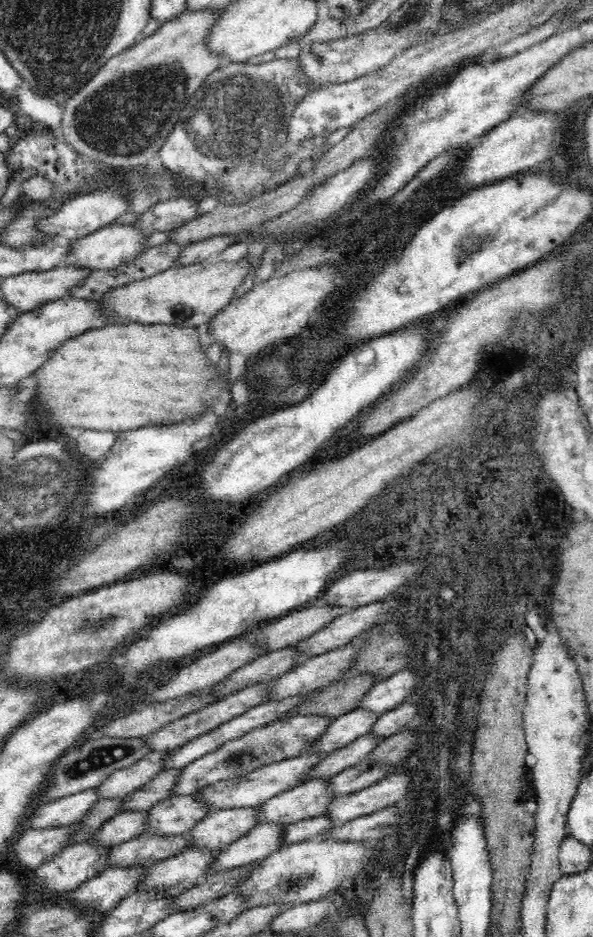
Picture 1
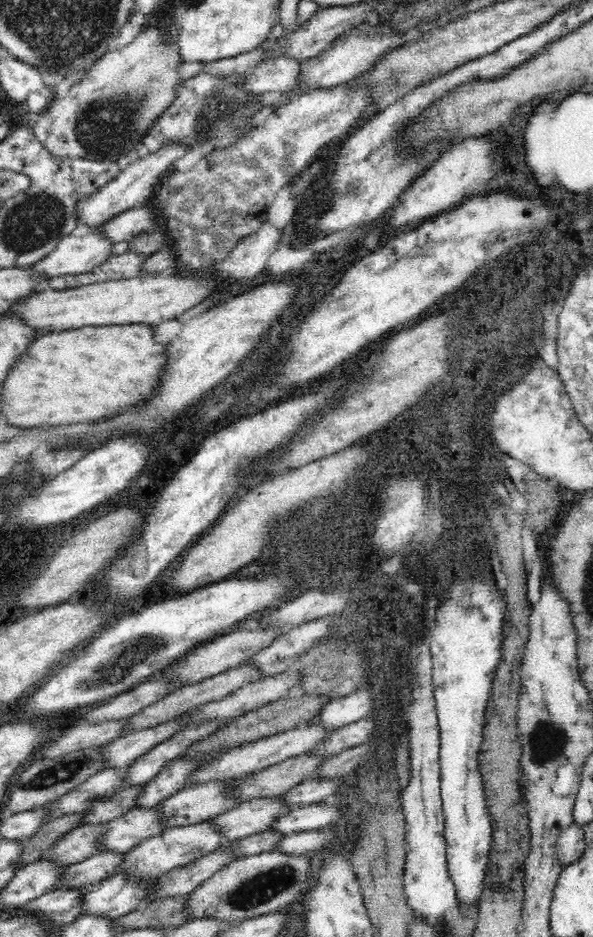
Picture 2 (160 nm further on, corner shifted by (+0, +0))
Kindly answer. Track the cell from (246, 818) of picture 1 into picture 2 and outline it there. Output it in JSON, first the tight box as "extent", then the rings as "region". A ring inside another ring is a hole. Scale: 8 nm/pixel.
{"extent":[118,820,225,878],"region":[[[208,820],[190,826],[176,826],[176,828],[166,829],[160,834],[151,836],[146,840],[133,846],[125,852],[125,859],[118,867],[120,874],[127,874],[133,878],[157,878],[166,874],[174,868],[184,866],[200,856],[206,856],[210,852],[218,849],[225,841],[224,836],[217,831],[215,824]]]}

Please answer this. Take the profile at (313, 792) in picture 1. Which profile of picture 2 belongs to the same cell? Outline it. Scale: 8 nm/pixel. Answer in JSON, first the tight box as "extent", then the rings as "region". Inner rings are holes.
{"extent":[209,796,292,840],"region":[[[268,796],[240,802],[234,808],[209,819],[225,840],[241,839],[268,831],[270,825],[292,808],[281,798]]]}

